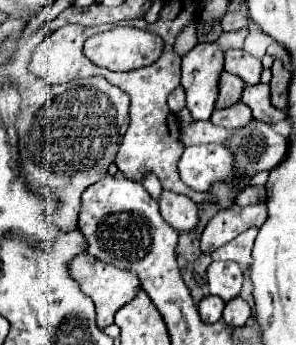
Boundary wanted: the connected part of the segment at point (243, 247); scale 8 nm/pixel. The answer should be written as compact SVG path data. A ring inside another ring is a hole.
M257 227L243 231L233 241L229 241L223 247L213 251L211 253L212 260L235 261L241 265L243 271L247 271L251 267L251 249L253 249L253 241L255 241L257 233L259 233Z

